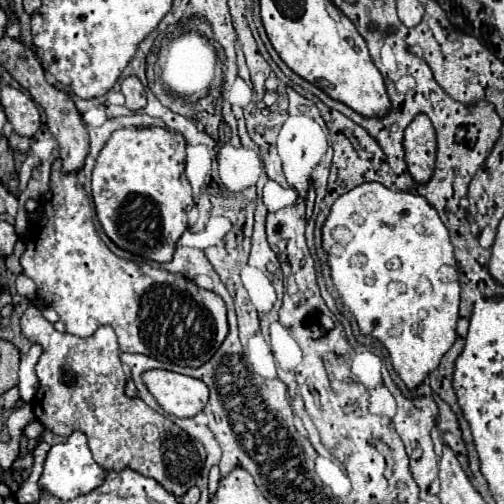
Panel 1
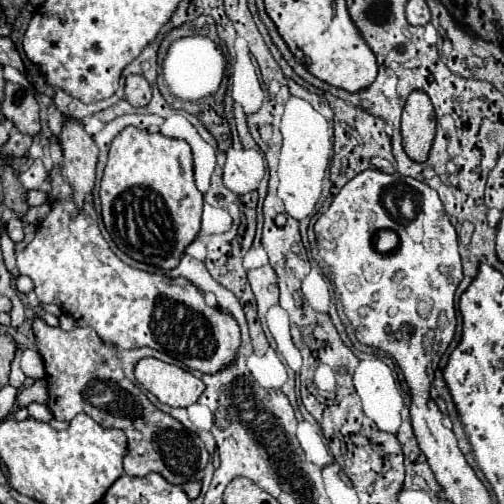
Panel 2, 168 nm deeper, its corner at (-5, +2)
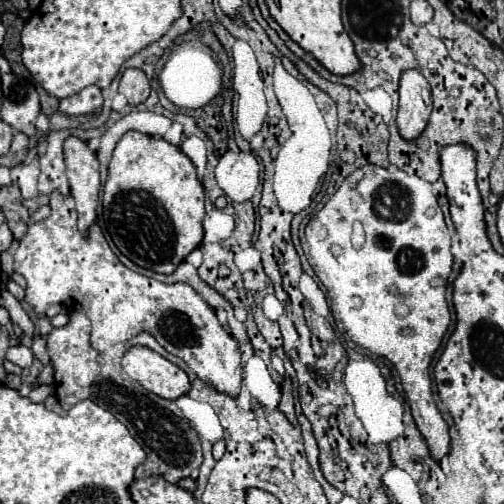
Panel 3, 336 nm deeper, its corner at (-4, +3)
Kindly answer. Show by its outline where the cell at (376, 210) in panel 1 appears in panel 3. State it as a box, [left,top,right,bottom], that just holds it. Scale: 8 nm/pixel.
[306,165,454,461]

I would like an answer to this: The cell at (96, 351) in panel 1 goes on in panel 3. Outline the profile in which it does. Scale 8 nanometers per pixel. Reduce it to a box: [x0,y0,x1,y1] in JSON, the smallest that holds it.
[46,313,204,483]

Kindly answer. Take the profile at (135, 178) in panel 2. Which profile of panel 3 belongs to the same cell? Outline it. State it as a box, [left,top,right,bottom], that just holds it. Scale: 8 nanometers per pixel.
[102,131,204,273]

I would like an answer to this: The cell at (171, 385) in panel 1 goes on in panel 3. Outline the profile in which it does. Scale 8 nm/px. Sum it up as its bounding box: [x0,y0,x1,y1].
[122,347,192,399]

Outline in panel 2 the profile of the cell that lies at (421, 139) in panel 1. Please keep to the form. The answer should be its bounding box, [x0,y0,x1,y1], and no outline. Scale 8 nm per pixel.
[401,90,435,162]

